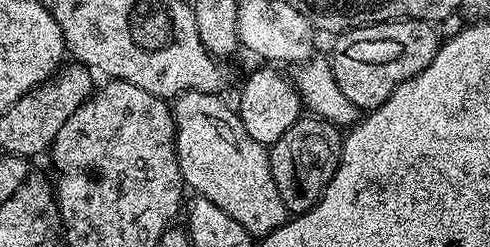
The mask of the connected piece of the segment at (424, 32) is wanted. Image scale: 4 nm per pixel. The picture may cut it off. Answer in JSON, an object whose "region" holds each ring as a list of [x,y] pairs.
{"region":[[[386,21],[385,23],[377,23],[376,25],[361,25],[357,29],[350,29],[348,33],[340,33],[334,38],[335,46],[329,54],[329,64],[331,73],[335,76],[335,82],[349,103],[355,105],[356,110],[370,111],[381,107],[389,99],[389,95],[393,95],[393,91],[397,91],[397,87],[401,87],[401,83],[405,83],[409,79],[413,79],[421,71],[425,71],[425,67],[429,67],[429,63],[433,63],[433,59],[437,55],[441,44],[441,36],[434,24],[429,21]]]}

